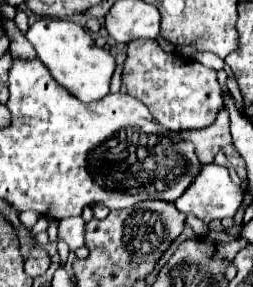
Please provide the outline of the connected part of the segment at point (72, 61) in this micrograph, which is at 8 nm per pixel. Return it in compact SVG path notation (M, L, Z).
M41 18L27 30L27 40L33 44L39 60L49 68L51 76L83 102L95 102L109 94L109 82L115 72L115 58L95 46L89 32L73 20Z

